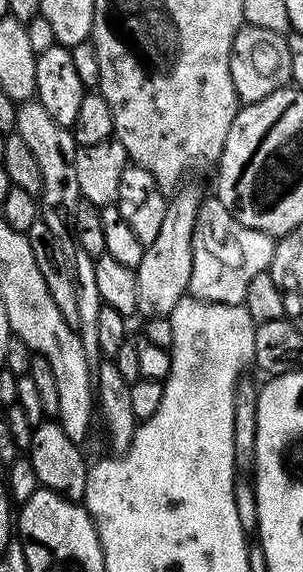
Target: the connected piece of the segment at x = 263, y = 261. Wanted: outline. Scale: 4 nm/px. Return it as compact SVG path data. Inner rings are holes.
M204 198L197 212L197 220L193 228L193 270L190 272L188 292L198 300L208 300L212 304L243 305L246 298L246 286L250 286L257 274L269 271L272 267L272 255L276 249L276 240L267 236L262 230L254 230L250 226L242 226L215 198Z

